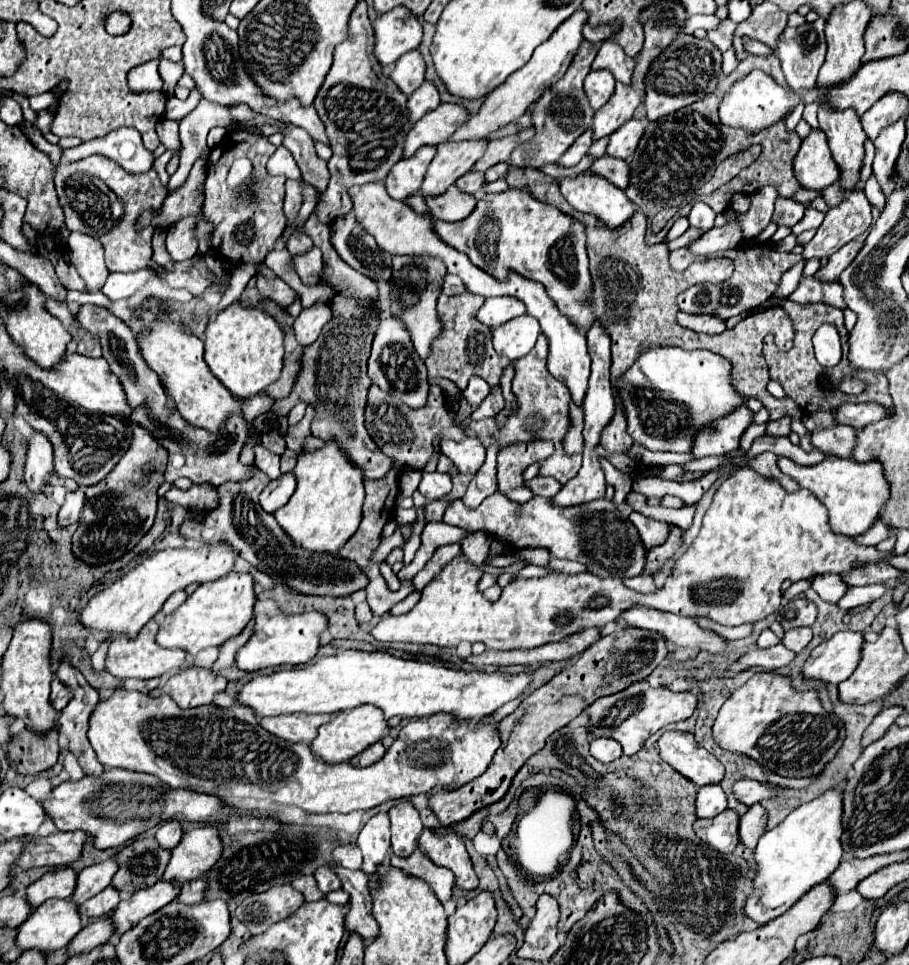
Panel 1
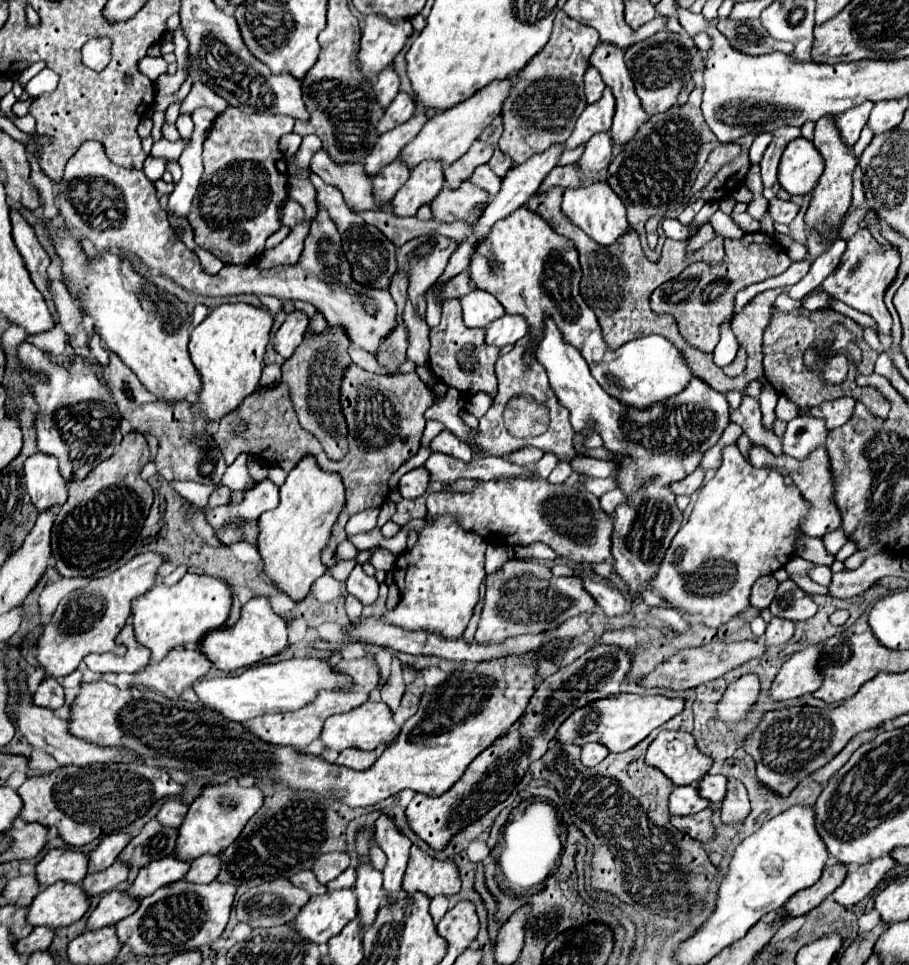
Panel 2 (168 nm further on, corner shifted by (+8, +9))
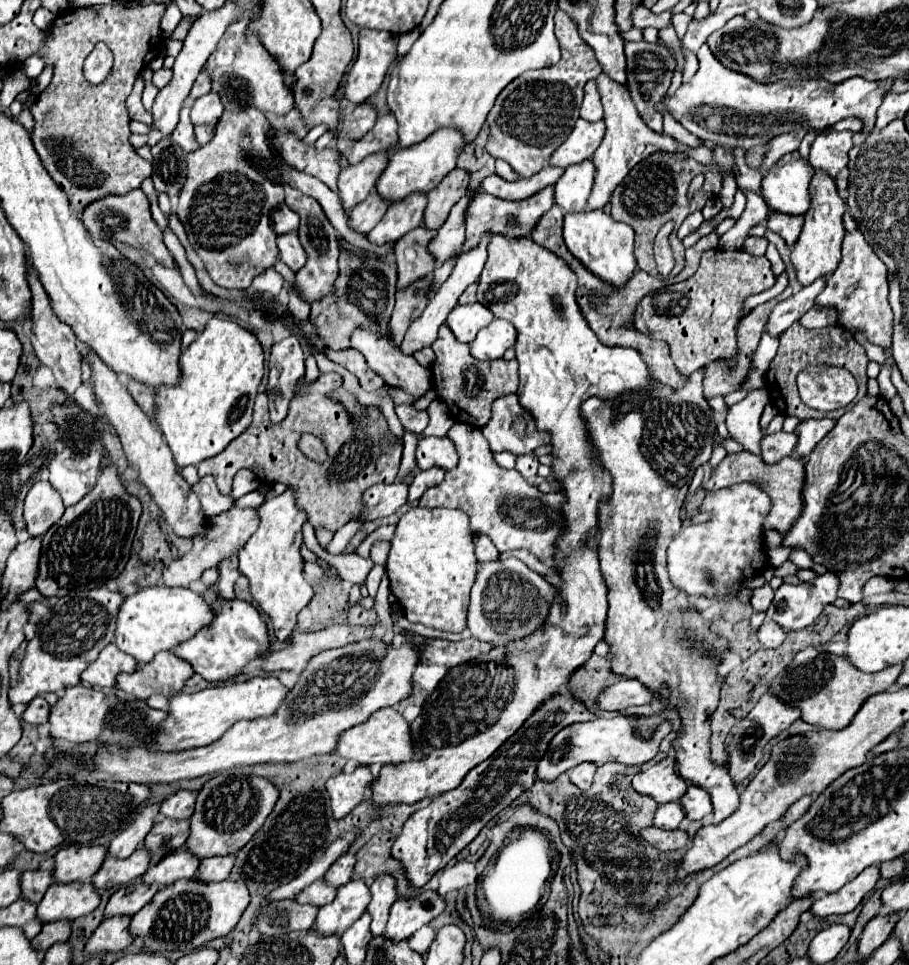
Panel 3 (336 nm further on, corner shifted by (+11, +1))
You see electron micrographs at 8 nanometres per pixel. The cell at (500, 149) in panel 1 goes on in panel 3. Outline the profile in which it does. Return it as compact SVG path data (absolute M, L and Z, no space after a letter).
M466 169L450 171L442 179L442 183L428 193L424 225L428 229L438 229L446 221L450 209L466 195L468 185L470 185L470 171Z

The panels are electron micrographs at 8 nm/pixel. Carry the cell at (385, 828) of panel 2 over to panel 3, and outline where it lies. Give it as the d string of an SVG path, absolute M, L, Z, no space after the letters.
M380 873L370 885L370 905L368 913L372 915L372 935L382 935L388 921L390 905L396 901L396 877L390 873Z

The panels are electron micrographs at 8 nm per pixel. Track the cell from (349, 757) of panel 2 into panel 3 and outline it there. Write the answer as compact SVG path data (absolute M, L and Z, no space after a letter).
M364 765L364 767L354 769L352 773L342 771L326 781L326 789L332 799L334 819L346 817L360 803L364 789L370 785L372 779L374 777L372 777L370 769Z

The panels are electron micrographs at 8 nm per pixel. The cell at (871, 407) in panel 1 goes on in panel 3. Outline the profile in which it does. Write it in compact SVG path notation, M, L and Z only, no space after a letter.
M806 419L806 421L800 421L800 425L796 427L796 435L798 435L796 453L798 453L798 457L808 457L810 451L822 441L822 437L826 437L826 433L830 429L834 429L834 425L836 425L834 419Z

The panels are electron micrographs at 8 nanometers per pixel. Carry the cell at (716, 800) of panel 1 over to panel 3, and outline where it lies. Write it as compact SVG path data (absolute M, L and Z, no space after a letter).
M666 803L660 805L654 817L654 825L660 829L678 829L680 821L686 817L686 813L682 813L682 805L680 803Z

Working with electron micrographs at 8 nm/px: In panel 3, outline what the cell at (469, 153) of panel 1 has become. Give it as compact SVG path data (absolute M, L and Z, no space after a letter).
M412 193L406 201L398 201L398 205L390 205L382 221L368 233L368 239L382 245L386 241L398 241L410 229L422 223L426 209L426 195Z

